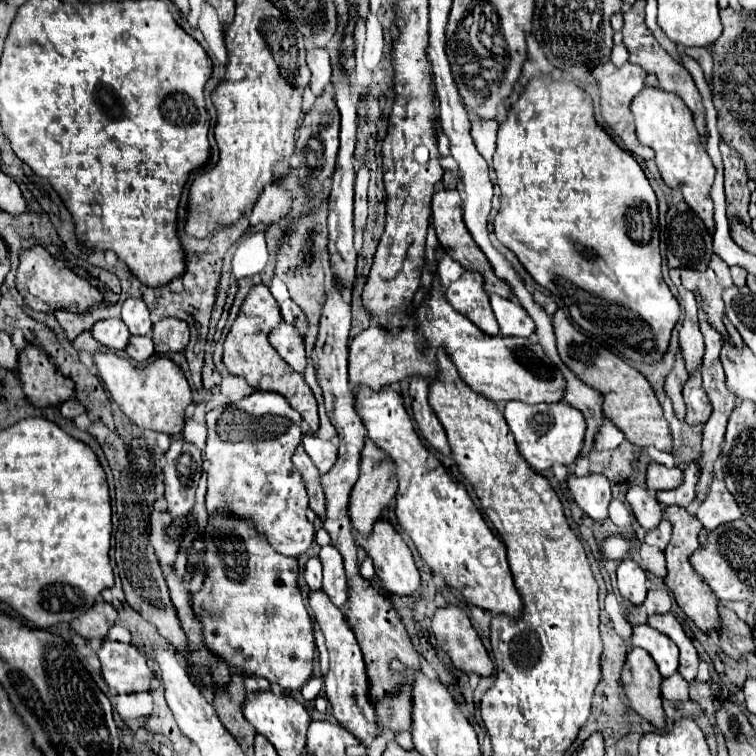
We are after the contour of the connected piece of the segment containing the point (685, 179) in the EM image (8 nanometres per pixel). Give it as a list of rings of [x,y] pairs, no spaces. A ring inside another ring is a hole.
[[[644,87],[642,93],[638,93],[634,99],[632,99],[632,115],[636,119],[636,133],[638,133],[638,141],[642,145],[648,145],[654,149],[656,153],[656,165],[662,173],[662,179],[668,187],[672,189],[680,189],[682,195],[684,195],[684,201],[698,213],[698,217],[706,223],[708,229],[714,227],[714,207],[712,207],[712,197],[710,197],[710,187],[714,183],[714,175],[716,175],[716,169],[700,141],[700,133],[696,131],[696,127],[692,125],[692,113],[688,113],[686,105],[680,101],[680,97],[676,97],[676,93],[668,93],[668,91],[662,91],[662,89],[654,89],[654,87]]]

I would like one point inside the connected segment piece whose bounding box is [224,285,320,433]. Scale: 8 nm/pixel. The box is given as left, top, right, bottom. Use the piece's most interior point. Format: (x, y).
(247, 352)

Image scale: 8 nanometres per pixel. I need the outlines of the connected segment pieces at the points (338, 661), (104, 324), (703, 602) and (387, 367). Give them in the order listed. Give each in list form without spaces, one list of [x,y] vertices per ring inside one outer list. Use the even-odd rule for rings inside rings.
[[[324,591],[310,593],[308,599],[310,599],[312,613],[314,613],[324,637],[326,637],[326,647],[328,647],[328,653],[330,653],[330,671],[324,677],[324,685],[326,685],[326,697],[332,705],[334,717],[358,741],[368,745],[378,735],[378,729],[376,729],[376,723],[374,723],[372,701],[368,697],[368,677],[366,677],[366,667],[364,667],[364,659],[362,659],[362,653],[360,653],[360,645],[358,645],[352,629],[344,621],[342,611],[336,609],[332,605],[332,601],[328,601]]]
[[[104,319],[98,321],[92,327],[92,337],[100,343],[106,345],[110,349],[124,349],[124,345],[128,345],[130,333],[126,329],[126,325],[118,319]]]
[[[668,507],[666,509],[666,517],[672,523],[674,531],[672,531],[672,539],[666,547],[666,561],[668,561],[668,575],[664,579],[664,585],[672,591],[676,603],[680,605],[680,609],[696,623],[696,627],[702,633],[710,633],[710,631],[720,631],[720,615],[718,615],[718,597],[714,595],[714,591],[704,585],[704,579],[700,573],[696,573],[688,561],[688,557],[696,551],[698,547],[698,533],[702,529],[700,521],[694,519],[692,515],[688,515],[686,509],[680,507]]]
[[[432,289],[426,293],[424,305],[416,307],[414,319],[406,319],[406,327],[400,333],[388,333],[372,323],[364,333],[356,335],[350,343],[348,357],[348,381],[356,391],[358,387],[370,387],[380,391],[386,385],[394,385],[406,377],[436,375],[436,349],[444,347],[460,371],[460,377],[472,391],[492,399],[500,409],[508,401],[522,401],[528,405],[556,403],[564,397],[564,375],[544,349],[524,337],[502,337],[482,333],[468,317],[450,307],[442,291]]]

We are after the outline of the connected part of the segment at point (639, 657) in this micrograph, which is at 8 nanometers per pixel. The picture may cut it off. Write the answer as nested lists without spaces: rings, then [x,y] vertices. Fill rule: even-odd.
[[[634,647],[628,653],[620,681],[632,711],[636,711],[644,721],[652,723],[656,729],[664,729],[666,715],[660,697],[662,675],[658,673],[654,659],[644,649]]]

